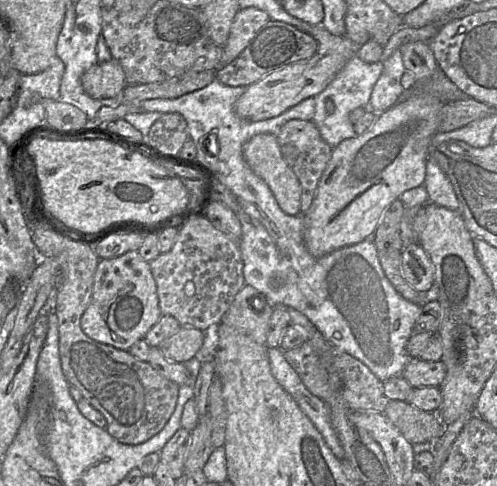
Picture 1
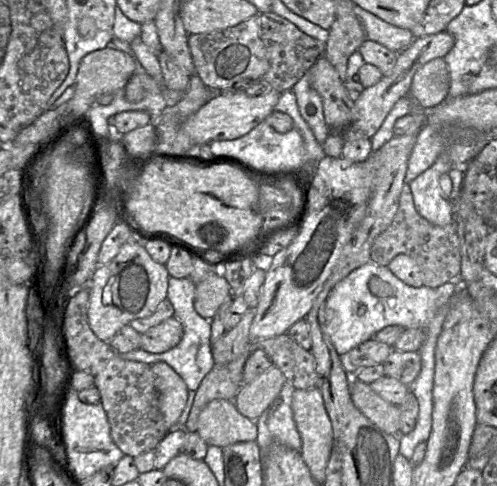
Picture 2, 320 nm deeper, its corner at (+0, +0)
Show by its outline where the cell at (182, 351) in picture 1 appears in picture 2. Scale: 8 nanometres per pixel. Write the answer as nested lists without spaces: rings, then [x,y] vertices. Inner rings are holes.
[[[170,317],[141,334],[140,349],[149,353],[164,353],[174,348],[182,336],[181,323],[174,317]]]

